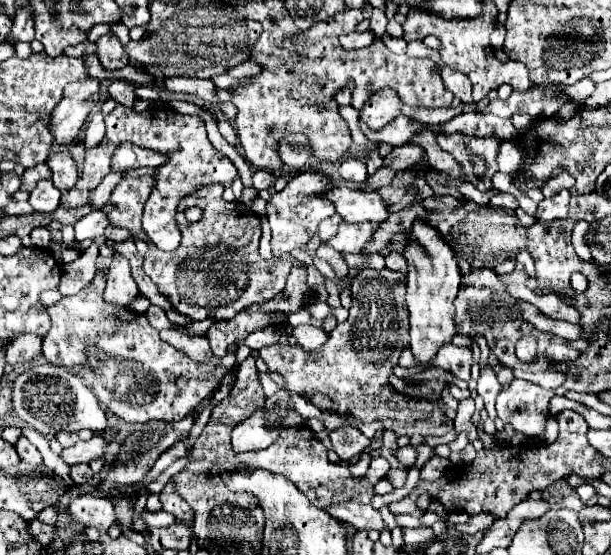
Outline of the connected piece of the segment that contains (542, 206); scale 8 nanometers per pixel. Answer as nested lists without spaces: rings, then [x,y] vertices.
[[[566,189],[556,193],[554,197],[544,199],[542,203],[538,203],[538,215],[536,215],[538,221],[566,219],[568,217],[568,201],[570,201],[570,193]]]

